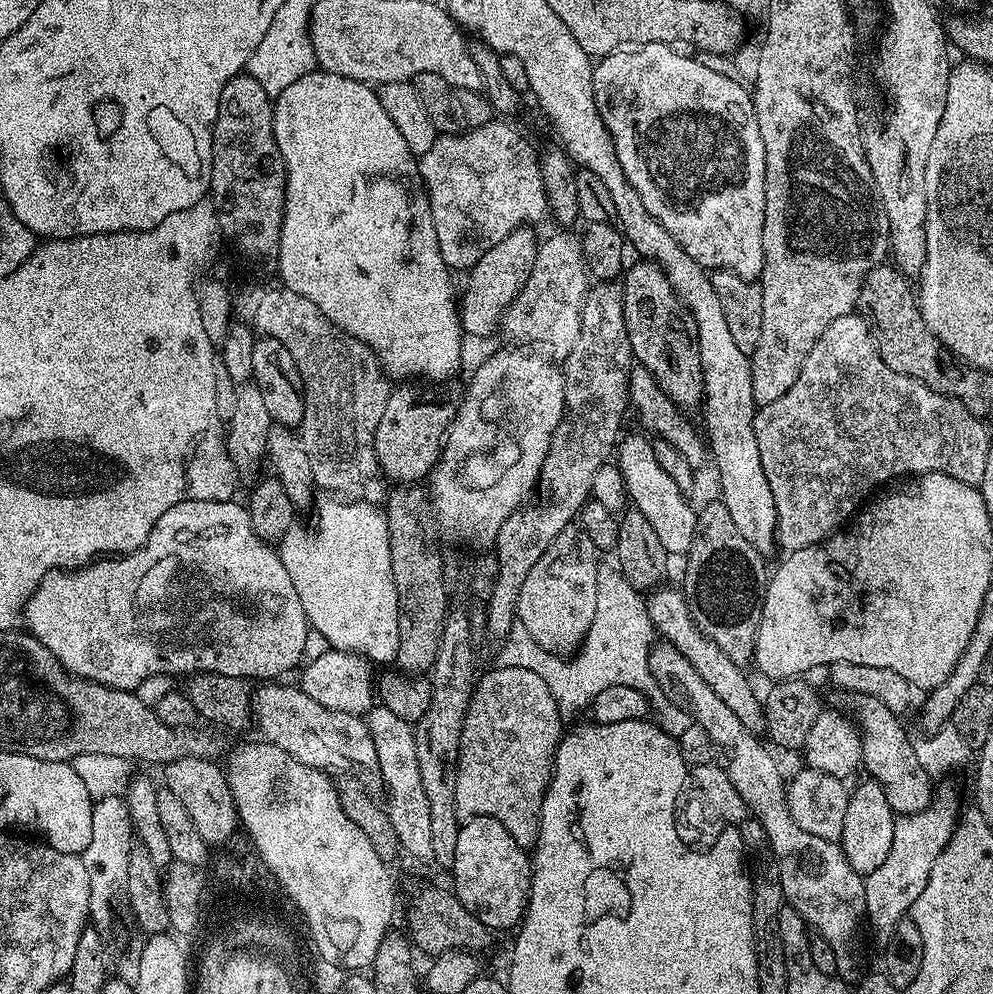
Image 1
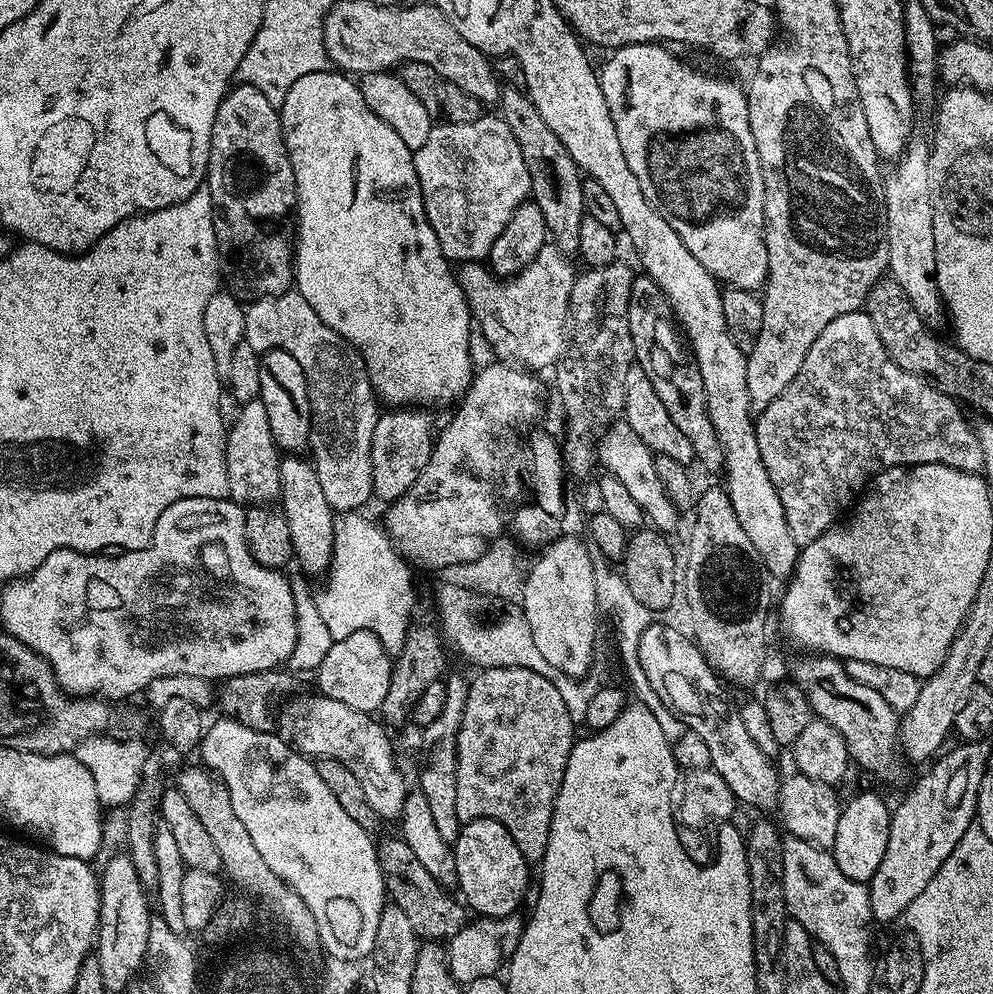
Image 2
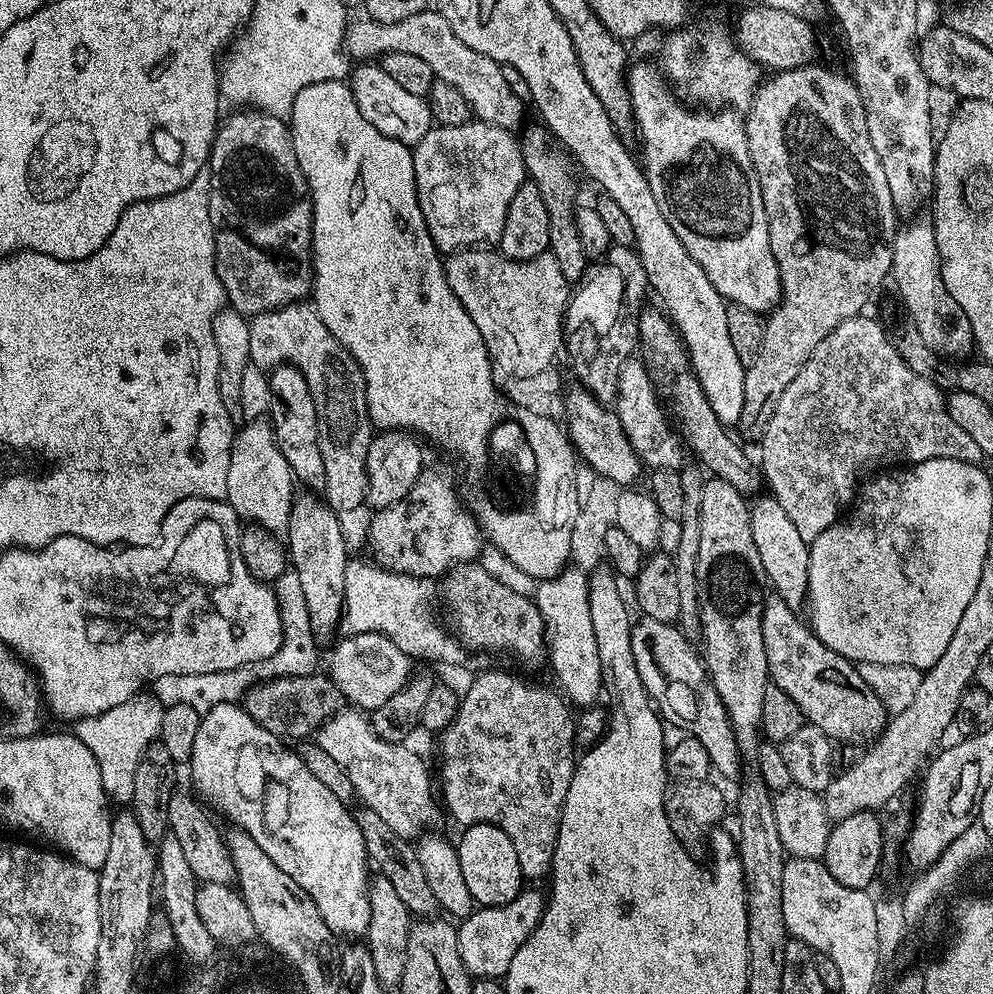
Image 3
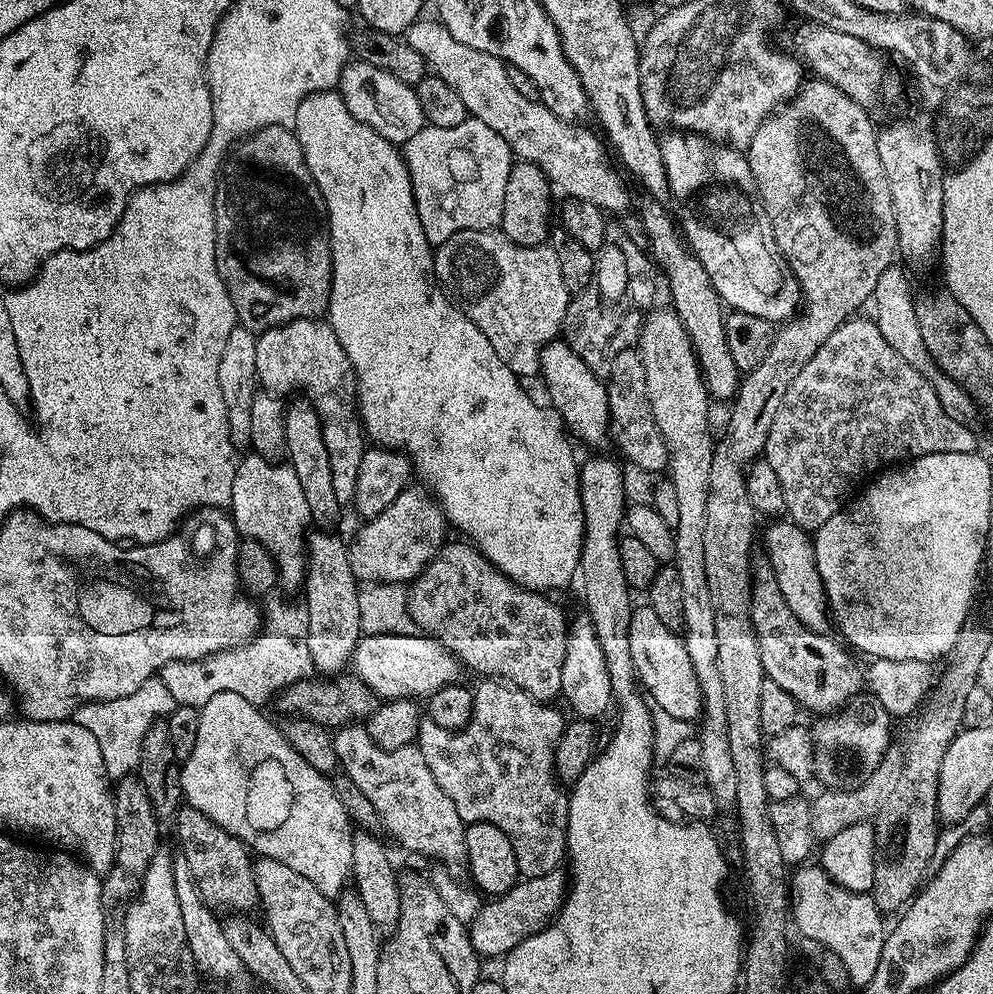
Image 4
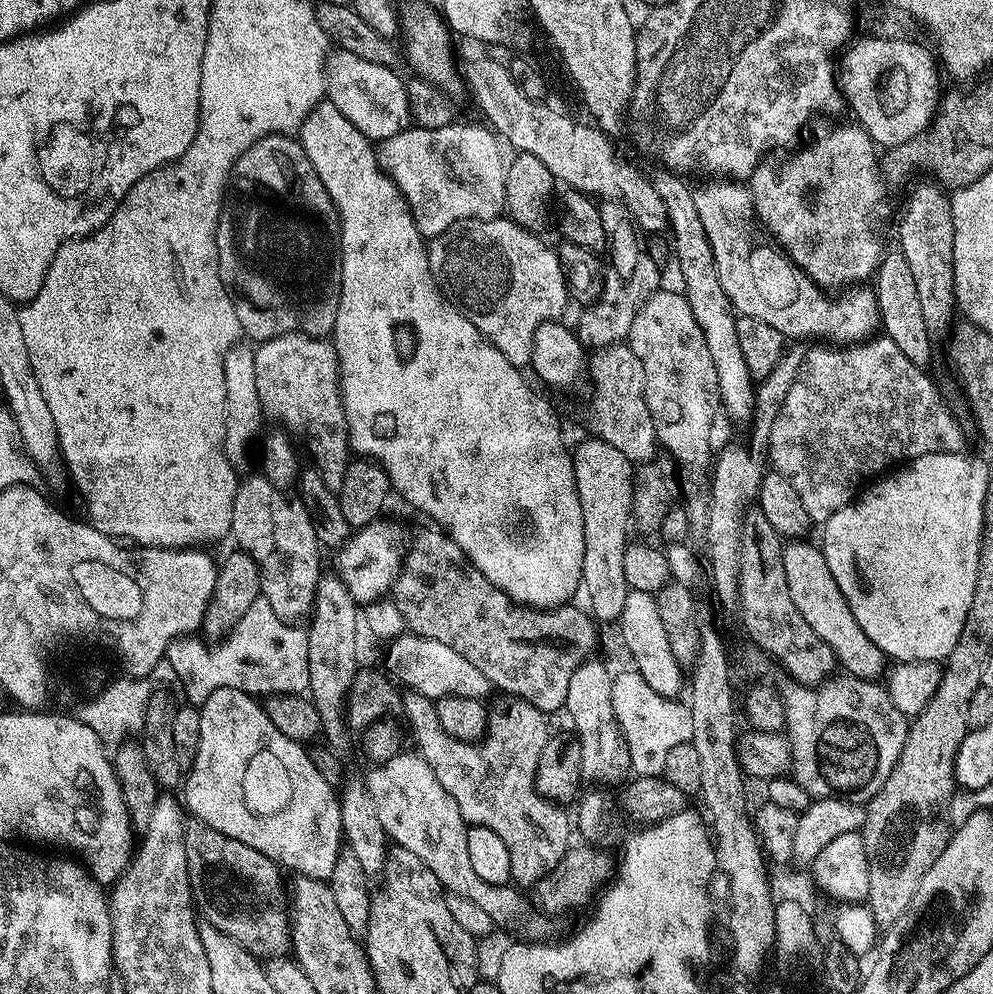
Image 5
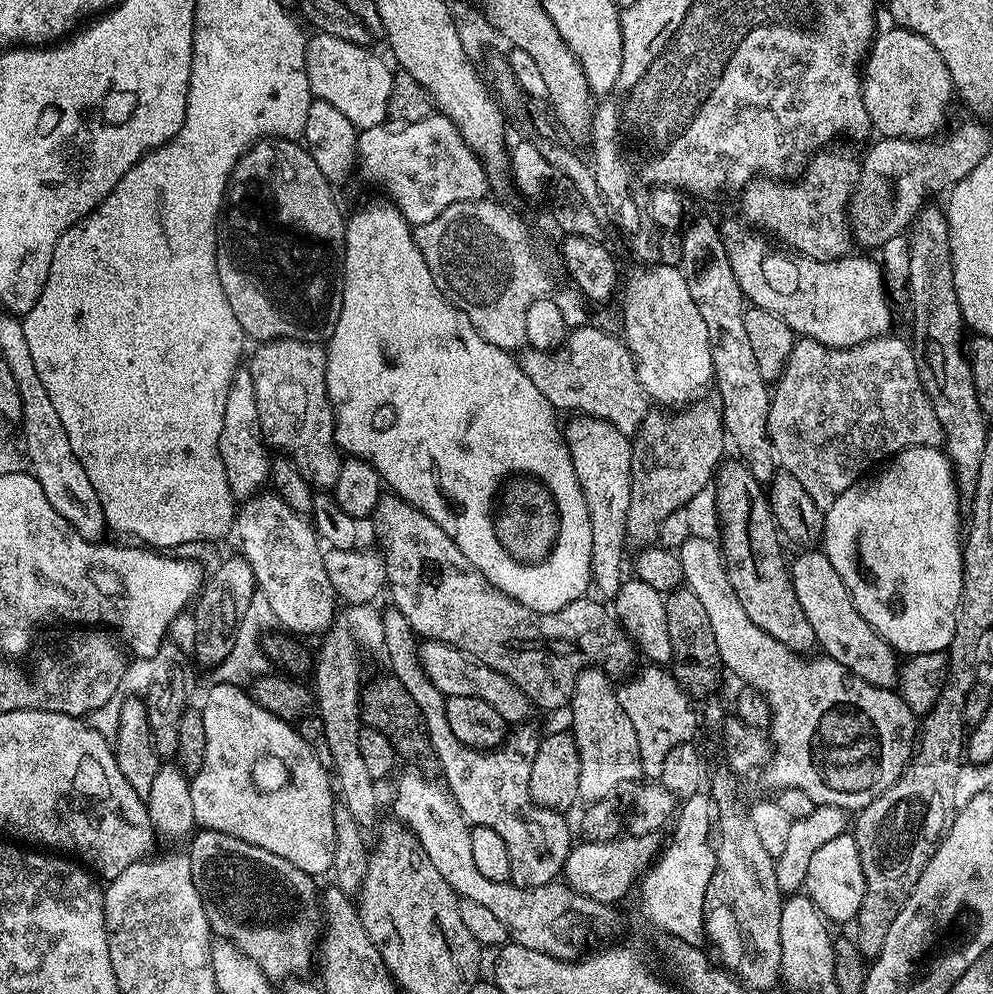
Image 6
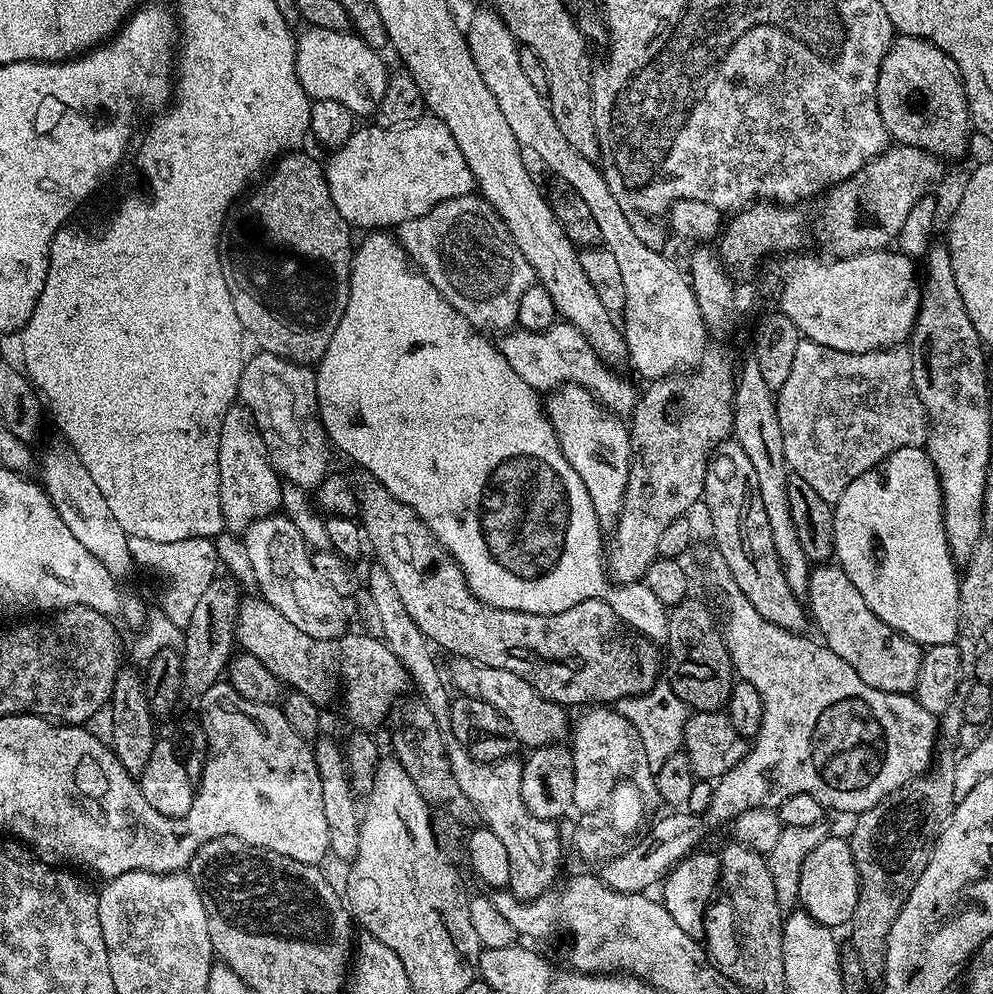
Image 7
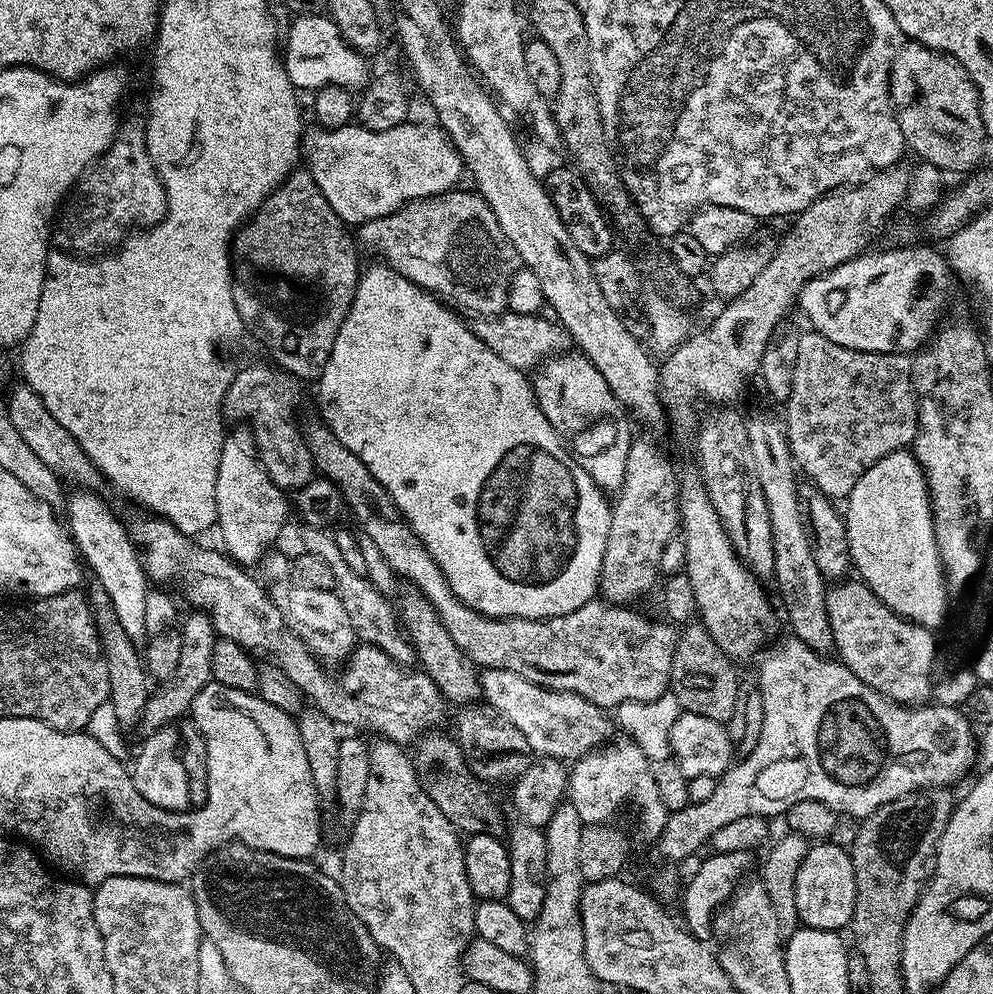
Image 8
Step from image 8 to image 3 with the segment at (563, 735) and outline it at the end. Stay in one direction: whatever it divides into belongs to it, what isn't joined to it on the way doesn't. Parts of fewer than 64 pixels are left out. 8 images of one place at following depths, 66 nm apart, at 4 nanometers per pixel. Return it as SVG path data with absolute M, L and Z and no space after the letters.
M363 632L357 636L344 636L332 652L332 681L338 686L341 697L360 710L382 706L393 694L398 694L414 671L413 657L408 656L390 638L377 632Z

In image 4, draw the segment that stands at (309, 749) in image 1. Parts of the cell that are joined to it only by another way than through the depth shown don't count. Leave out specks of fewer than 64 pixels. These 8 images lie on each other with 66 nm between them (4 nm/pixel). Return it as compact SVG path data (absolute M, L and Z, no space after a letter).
M345 726L332 737L333 748L337 752L339 767L358 786L366 799L381 816L383 831L389 832L398 843L420 856L429 856L432 862L439 862L449 866L463 865L468 859L462 818L458 818L458 810L454 810L454 802L446 798L446 790L434 782L434 774L430 774L430 766L426 766L426 758L422 758L419 747L409 746L384 752L370 738L367 727Z

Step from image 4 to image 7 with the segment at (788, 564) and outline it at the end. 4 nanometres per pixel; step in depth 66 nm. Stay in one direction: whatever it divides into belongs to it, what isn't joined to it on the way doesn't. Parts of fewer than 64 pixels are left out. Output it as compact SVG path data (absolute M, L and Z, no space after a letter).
M824 562L813 567L808 583L807 611L811 623L821 632L823 643L828 645L842 662L854 666L854 674L869 686L888 692L911 693L918 682L920 673L921 645L915 644L901 632L895 632L870 606L866 606L862 594L854 582L835 562Z

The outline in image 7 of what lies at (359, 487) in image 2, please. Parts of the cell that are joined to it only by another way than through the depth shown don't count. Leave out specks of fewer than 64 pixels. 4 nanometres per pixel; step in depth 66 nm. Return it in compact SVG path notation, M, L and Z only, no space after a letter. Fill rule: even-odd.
M263 350L257 353L242 370L239 403L258 410L258 423L269 450L268 460L276 475L294 486L314 490L330 474L330 441L320 421L316 373L307 364L295 364L292 360ZM272 408L280 408L280 416Z

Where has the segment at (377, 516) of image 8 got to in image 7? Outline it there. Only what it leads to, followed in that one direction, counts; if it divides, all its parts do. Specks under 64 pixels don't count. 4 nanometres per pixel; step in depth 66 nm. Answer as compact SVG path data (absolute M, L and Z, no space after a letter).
M360 470L355 473L354 487L356 490L356 506L358 509L358 523L362 529L362 535L366 541L367 547L372 548L372 552L376 555L375 559L384 567L386 574L390 574L394 586L398 589L398 594L402 598L402 603L406 606L406 611L410 613L410 618L414 618L414 622L418 622L418 630L422 630L422 634L426 634L426 638L432 641L437 649L445 648L448 654L452 656L461 656L472 661L473 664L485 664L486 666L498 666L510 670L510 674L518 674L518 678L522 678L526 682L530 682L530 686L534 686L534 690L538 694L542 694L542 698L553 700L556 704L565 706L573 706L572 704L580 704L579 706L612 706L616 701L626 698L627 696L637 696L643 692L649 692L653 686L661 679L662 676L662 652L660 652L655 643L646 639L644 636L632 631L626 627L614 614L614 610L610 610L607 599L587 600L586 602L578 602L578 606L570 606L570 610L562 610L558 614L550 614L543 616L542 614L530 614L529 612L515 612L514 610L502 610L495 608L489 604L484 604L479 600L472 591L468 589L466 578L462 574L462 570L458 566L456 559L447 552L444 547L434 538L434 534L424 525L418 518L418 514L414 514L414 510L410 510L410 506L406 506L406 502L398 502L398 498L394 498L394 494L390 494L390 490L386 490L386 486L382 486L382 482L378 482L369 472Z

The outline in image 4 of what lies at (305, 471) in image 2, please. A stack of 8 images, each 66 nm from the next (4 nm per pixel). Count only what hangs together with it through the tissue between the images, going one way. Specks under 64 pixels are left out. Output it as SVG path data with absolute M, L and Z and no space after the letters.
M312 530L306 536L306 571L302 585L302 604L309 612L310 656L317 673L332 678L343 673L352 663L356 644L360 641L358 598L360 588L350 570L348 544L340 541L332 530Z

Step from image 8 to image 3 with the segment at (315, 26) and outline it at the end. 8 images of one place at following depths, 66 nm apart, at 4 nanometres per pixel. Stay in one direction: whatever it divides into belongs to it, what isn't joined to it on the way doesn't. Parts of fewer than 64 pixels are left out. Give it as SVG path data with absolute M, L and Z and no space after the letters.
M357 63L350 72L350 87L354 102L358 102L358 110L362 110L362 118L366 118L370 126L382 130L382 134L402 142L407 148L415 148L434 126L427 99L418 94L409 94L401 84L394 82L394 78L390 78L390 74L386 74L379 63Z

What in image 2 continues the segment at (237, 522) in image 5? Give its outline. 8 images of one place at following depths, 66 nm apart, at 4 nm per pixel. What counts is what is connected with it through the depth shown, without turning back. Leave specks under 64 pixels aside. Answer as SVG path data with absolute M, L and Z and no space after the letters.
M259 398L248 404L239 405L240 413L236 421L231 421L224 441L224 465L228 479L228 496L241 506L268 506L280 495L280 461L281 453L274 442L274 434L270 434L270 418L266 418L266 406L262 406Z

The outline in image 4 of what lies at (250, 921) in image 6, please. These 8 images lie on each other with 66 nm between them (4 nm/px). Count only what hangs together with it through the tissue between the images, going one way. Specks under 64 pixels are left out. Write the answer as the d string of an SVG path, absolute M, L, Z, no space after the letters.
M181 806L176 809L176 840L180 843L179 855L190 862L192 876L204 903L213 910L225 908L228 914L248 914L258 904L256 879L252 873L253 857L242 841L218 826L202 810Z

